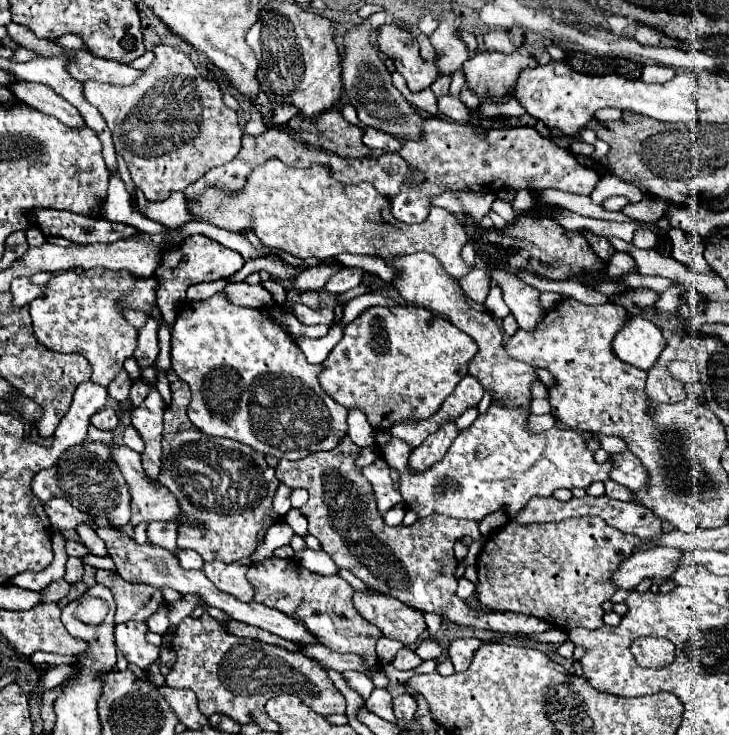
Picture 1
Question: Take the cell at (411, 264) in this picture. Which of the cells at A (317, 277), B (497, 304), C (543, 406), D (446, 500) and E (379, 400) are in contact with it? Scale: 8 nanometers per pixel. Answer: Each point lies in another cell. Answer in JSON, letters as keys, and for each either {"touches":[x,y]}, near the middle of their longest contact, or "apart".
{"A":"apart","B":{"touches":[490,312]},"C":{"touches":[531,399]},"D":{"touches":[509,407]},"E":{"touches":[455,326]}}

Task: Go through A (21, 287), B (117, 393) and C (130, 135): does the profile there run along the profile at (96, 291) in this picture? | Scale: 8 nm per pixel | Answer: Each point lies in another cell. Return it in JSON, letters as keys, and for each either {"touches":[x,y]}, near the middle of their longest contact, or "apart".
{"A":{"touches":[37,297]},"B":{"touches":[115,377]},"C":"apart"}

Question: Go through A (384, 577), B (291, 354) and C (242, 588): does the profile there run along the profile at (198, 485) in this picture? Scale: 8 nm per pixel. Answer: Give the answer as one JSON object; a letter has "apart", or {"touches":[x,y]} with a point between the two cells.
{"A":{"touches":[276,476]},"B":{"touches":[210,434]},"C":{"touches":[227,562]}}

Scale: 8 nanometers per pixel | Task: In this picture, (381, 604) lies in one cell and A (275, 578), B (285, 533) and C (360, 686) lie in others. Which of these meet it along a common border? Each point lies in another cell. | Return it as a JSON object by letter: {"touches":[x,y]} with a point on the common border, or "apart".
{"A":{"touches":[363,616]},"B":"apart","C":"apart"}

